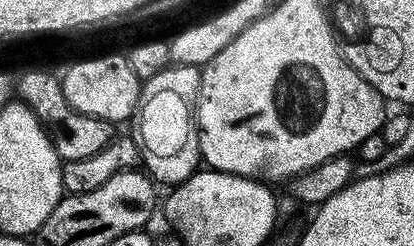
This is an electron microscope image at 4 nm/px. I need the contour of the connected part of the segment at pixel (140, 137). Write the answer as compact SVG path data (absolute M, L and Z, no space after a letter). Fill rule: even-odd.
M170 65L163 68L155 77L144 80L141 84L141 96L137 102L137 132L135 138L141 148L143 167L158 184L176 185L187 181L202 166L201 146L197 136L197 94L201 84L201 73L195 67Z

